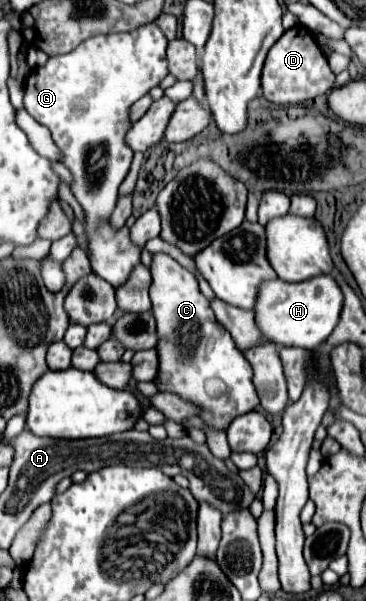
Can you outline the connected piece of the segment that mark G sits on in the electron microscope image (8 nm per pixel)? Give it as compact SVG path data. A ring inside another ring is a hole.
M150 21L146 25L140 25L134 31L128 33L114 33L114 35L96 35L88 41L84 41L78 49L56 55L46 61L46 65L36 67L26 83L24 83L24 109L44 127L50 129L52 139L58 143L58 147L64 153L62 163L72 171L74 185L72 193L78 199L78 203L86 211L86 235L90 239L90 263L92 271L112 283L114 287L122 285L126 277L134 271L134 265L140 263L142 249L136 247L130 241L130 229L122 227L114 231L110 223L102 223L102 209L114 209L118 199L118 187L128 175L130 163L132 163L132 151L124 143L124 135L130 129L128 111L132 103L136 103L140 97L144 97L152 87L156 87L166 75L166 37L156 21Z

